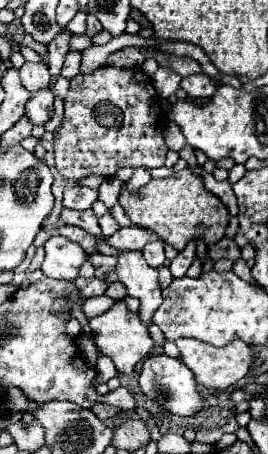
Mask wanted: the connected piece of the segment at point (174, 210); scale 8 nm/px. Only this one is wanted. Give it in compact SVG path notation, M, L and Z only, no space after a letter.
M192 169L174 171L164 179L152 179L140 191L128 191L126 187L122 187L118 203L134 225L150 229L152 233L156 233L156 237L178 251L182 251L186 243L196 237L202 237L206 245L216 243L220 237L224 237L224 229L230 219L230 213L222 205L222 201L206 191L202 177L194 175Z

